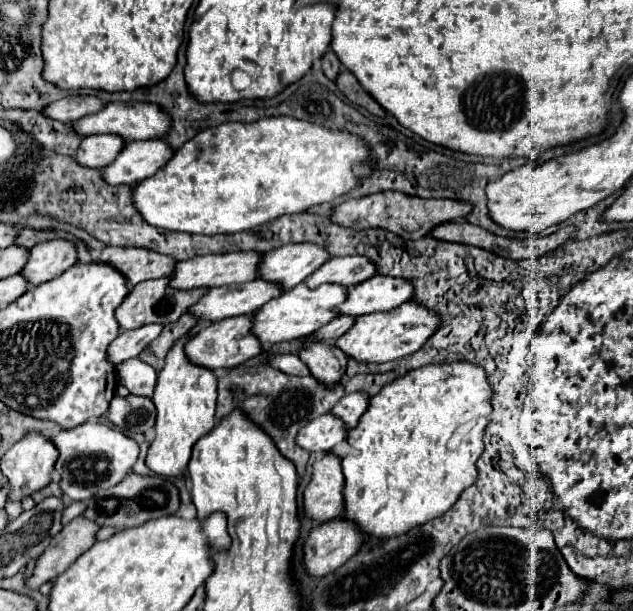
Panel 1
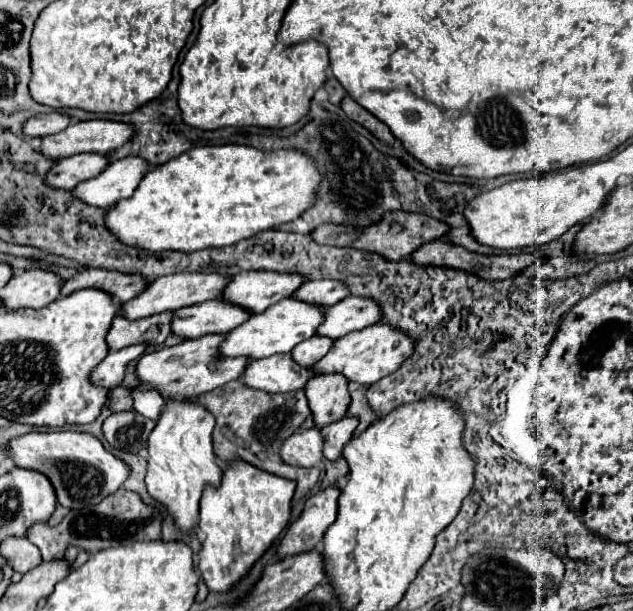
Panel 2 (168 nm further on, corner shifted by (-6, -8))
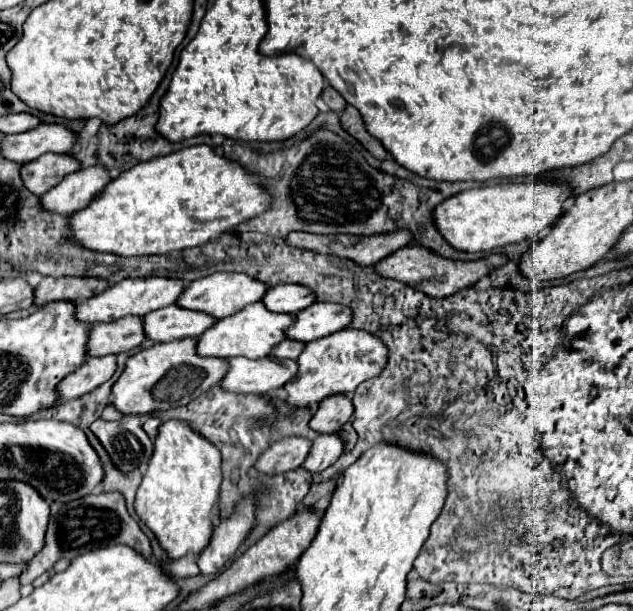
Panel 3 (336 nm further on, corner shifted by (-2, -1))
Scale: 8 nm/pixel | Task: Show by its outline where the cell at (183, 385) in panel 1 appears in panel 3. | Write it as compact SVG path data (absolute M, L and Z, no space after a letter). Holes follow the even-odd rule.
M165 421L155 439L155 451L137 491L135 511L155 533L159 545L175 561L187 553L199 555L213 535L213 511L219 503L221 455L185 421Z

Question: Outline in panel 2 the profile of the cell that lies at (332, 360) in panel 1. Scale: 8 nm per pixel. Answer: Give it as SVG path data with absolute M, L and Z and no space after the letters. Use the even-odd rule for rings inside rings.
M313 374L305 386L305 394L319 428L343 418L351 402L349 382L343 374Z

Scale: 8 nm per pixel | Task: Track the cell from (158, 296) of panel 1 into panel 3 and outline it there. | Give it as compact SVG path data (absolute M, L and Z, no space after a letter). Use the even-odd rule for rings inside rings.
M123 317L111 323L97 323L89 329L87 357L103 357L131 351L141 345L143 339L143 321L139 317Z

